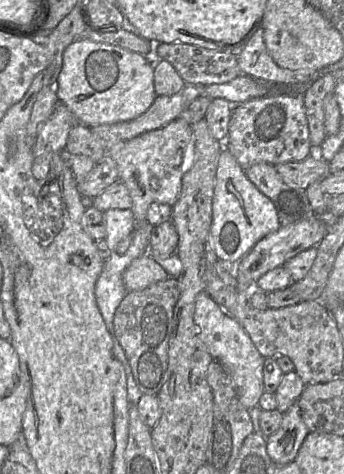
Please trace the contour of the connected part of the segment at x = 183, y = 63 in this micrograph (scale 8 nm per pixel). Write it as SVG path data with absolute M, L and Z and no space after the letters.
M154 43L153 58L168 61L186 84L223 84L242 75L237 56L185 43Z

